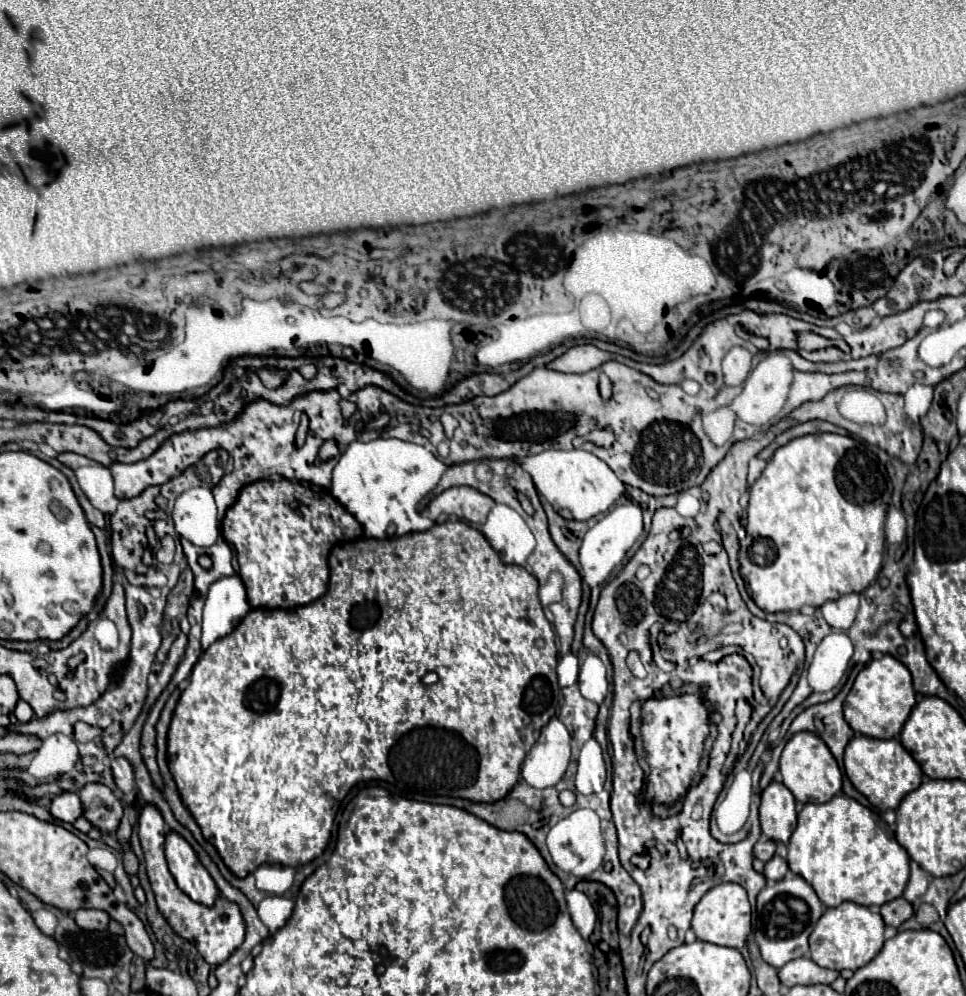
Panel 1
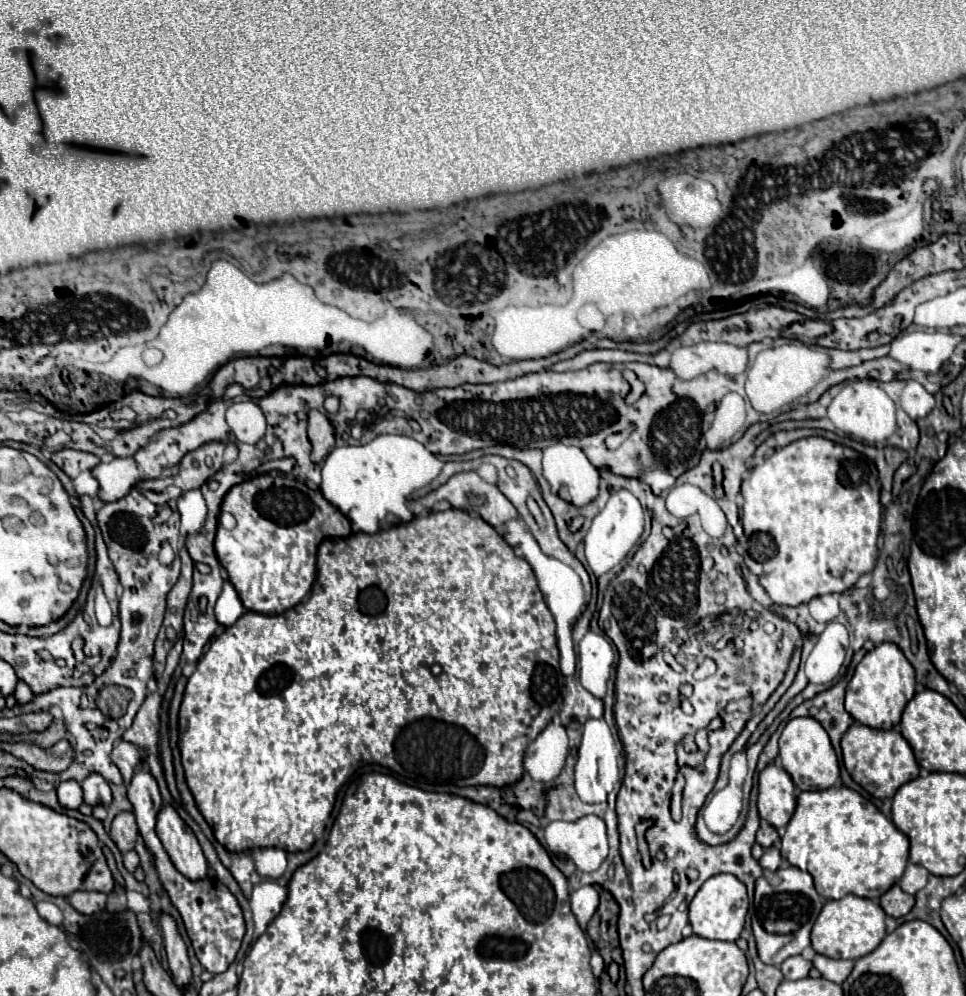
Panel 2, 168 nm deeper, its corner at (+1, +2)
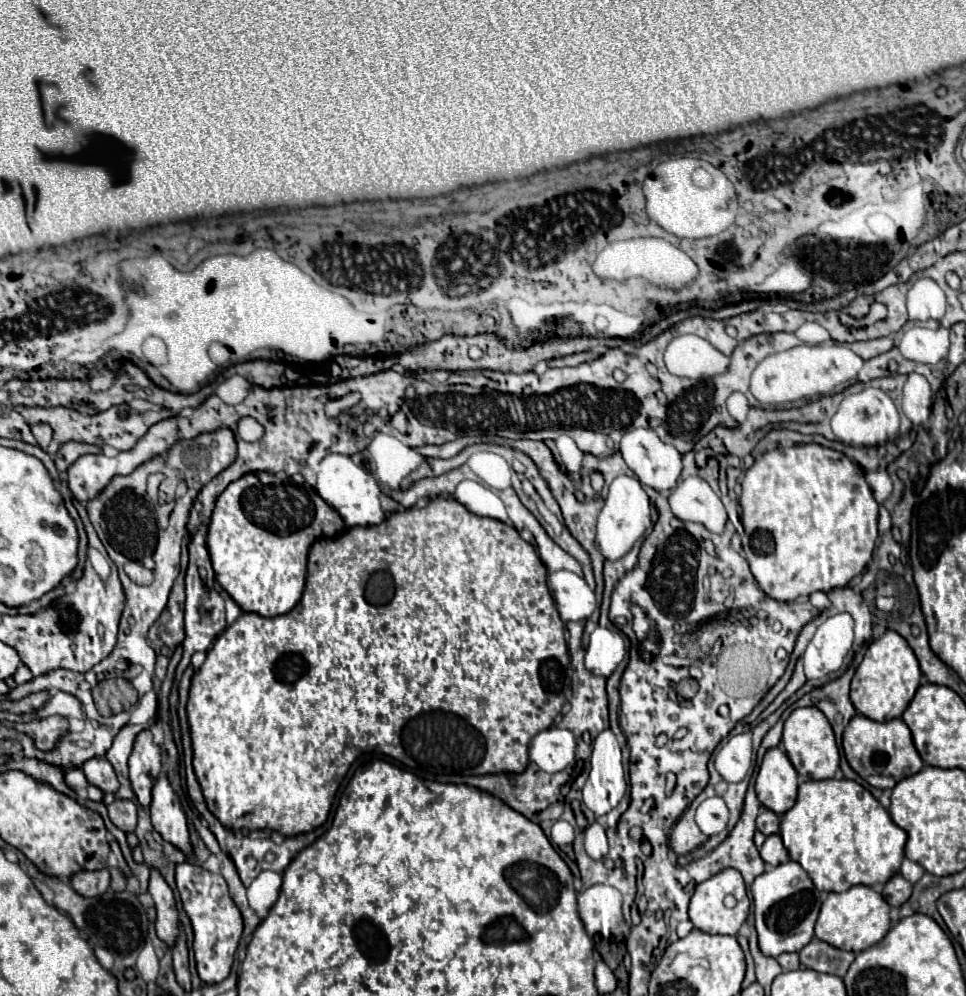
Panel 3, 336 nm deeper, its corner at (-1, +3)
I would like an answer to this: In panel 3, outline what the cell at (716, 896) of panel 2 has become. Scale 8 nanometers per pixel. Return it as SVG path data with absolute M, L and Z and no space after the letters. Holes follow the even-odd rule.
M724 869L724 871L716 873L716 875L712 875L710 879L702 881L700 885L696 885L694 895L690 899L690 921L694 923L696 929L706 931L706 933L714 933L714 935L736 935L738 929L740 929L740 925L748 917L748 909L750 909L750 901L748 901L748 895L746 895L746 885L744 885L742 875L736 869ZM728 893L732 893L738 899L738 903ZM726 895L728 896L726 897ZM724 897L726 897L725 900ZM735 905L736 907L734 907ZM733 907L734 909L728 909Z

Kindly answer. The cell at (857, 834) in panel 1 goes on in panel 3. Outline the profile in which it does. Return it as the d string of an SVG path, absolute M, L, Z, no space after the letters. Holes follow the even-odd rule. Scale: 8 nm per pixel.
M810 779L800 783L794 807L782 815L780 837L784 839L784 847L788 849L790 859L802 865L820 891L846 891L854 885L886 883L894 873L898 873L906 845L906 831L894 825L888 811L868 789L850 779Z

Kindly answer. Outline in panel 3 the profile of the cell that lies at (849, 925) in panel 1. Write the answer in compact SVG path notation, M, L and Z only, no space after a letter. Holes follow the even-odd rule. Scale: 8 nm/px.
M854 885L842 893L828 893L816 921L816 937L838 949L860 953L876 945L890 929L890 905L868 885Z

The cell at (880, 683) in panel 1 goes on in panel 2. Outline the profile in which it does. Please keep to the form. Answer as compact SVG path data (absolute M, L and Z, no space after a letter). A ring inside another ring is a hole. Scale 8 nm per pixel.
M892 642L876 644L872 652L868 652L862 662L856 666L856 672L846 688L846 710L848 714L870 728L890 730L900 724L904 706L914 696L914 668L902 654L902 650Z

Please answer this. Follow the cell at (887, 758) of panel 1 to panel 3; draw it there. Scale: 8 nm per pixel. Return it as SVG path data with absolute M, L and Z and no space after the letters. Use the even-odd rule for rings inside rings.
M856 715L844 729L844 739L842 739L842 747L844 747L844 755L850 763L850 767L862 777L866 779L872 787L880 787L880 789L888 789L894 787L902 777L914 775L922 769L922 759L912 743L912 735L908 725L902 719L892 719L892 721L872 721L864 715ZM874 755L882 755L886 757L886 763L882 767L874 767L872 757Z

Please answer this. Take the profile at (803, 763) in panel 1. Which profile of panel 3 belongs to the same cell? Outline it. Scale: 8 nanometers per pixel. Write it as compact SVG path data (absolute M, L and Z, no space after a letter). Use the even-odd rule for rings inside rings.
M798 707L790 713L790 717L784 721L784 751L788 753L794 769L802 779L830 779L834 777L838 763L840 763L840 751L834 739L834 731L830 723L826 721L826 715L820 709L814 707Z

